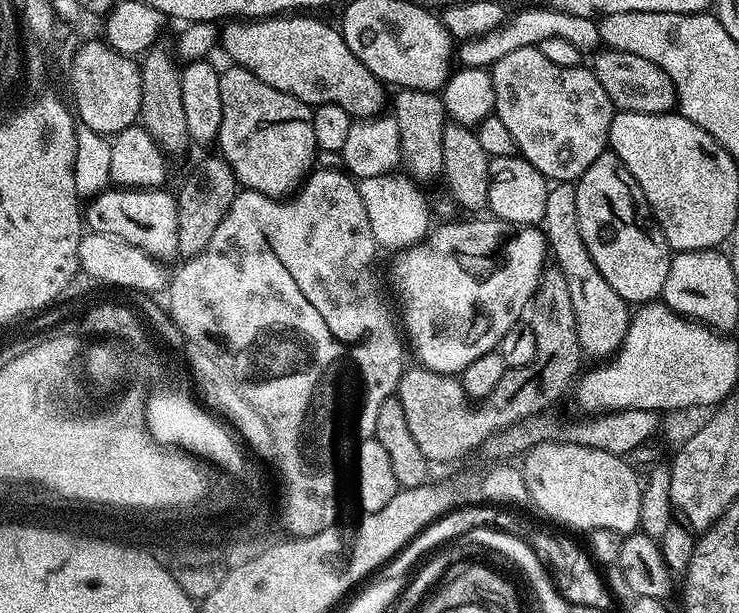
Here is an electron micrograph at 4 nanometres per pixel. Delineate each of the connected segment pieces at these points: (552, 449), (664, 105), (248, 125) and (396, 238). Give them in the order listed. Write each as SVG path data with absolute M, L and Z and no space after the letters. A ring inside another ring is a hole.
M540 442L532 449L527 451L523 457L524 464L522 463L522 471L525 478L526 486L528 487L528 494L531 503L536 503L546 515L552 520L557 520L560 524L565 524L568 528L577 528L578 531L584 532L583 534L590 534L594 530L610 530L611 532L618 532L621 534L632 534L639 529L640 526L640 511L642 510L642 494L640 493L642 487L641 477L636 477L636 472L627 463L629 462L623 456L615 456L606 450L594 450L590 446L582 446L581 444L574 444L571 442L563 442L564 444L548 444L549 442Z
M606 47L593 51L591 56L591 70L598 78L598 82L602 82L602 90L606 90L613 109L621 112L658 114L671 112L676 108L674 82L668 77L666 70L662 70L654 62L638 58L638 54L619 52L616 48Z
M233 64L228 68L219 80L223 114L217 143L222 158L232 152L232 148L252 148L252 144L260 144L256 136L260 136L268 124L288 124L288 120L292 120L292 104L299 101L286 92L274 90L248 68ZM264 116L268 116L268 120L264 120Z
M388 172L378 178L366 178L359 181L360 197L366 206L372 232L381 249L389 248L392 254L400 254L419 244L430 231L428 224L428 206L420 193L417 181L411 175L400 176Z

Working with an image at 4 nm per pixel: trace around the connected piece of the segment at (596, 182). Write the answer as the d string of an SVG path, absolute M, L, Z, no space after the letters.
M610 150L594 158L590 166L575 181L576 197L578 198L578 230L582 230L582 242L586 242L586 250L590 258L594 258L594 266L614 286L619 296L628 301L629 305L639 306L655 301L663 293L666 286L666 274L670 274L670 262L673 253L668 247L662 230L652 219L652 209L648 207L646 198L638 186L638 182L626 170L626 166Z

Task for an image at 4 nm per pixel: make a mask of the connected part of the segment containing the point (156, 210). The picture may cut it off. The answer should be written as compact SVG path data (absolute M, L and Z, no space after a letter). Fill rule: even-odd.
M112 186L98 193L91 199L90 204L96 207L96 216L104 220L103 227L112 236L122 238L142 251L149 252L154 258L165 258L181 251L178 238L178 210L176 209L176 197L170 191L164 192L163 187L149 186Z

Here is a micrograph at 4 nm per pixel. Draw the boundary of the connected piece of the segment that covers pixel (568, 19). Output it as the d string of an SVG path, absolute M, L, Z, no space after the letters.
M549 6L542 8L526 8L507 17L503 24L484 32L482 36L471 37L459 43L458 56L460 64L469 68L490 68L498 62L498 58L506 58L510 50L531 48L546 42L546 38L566 38L575 48L592 50L600 44L600 29L597 21L590 17L578 17L575 14L560 13Z

